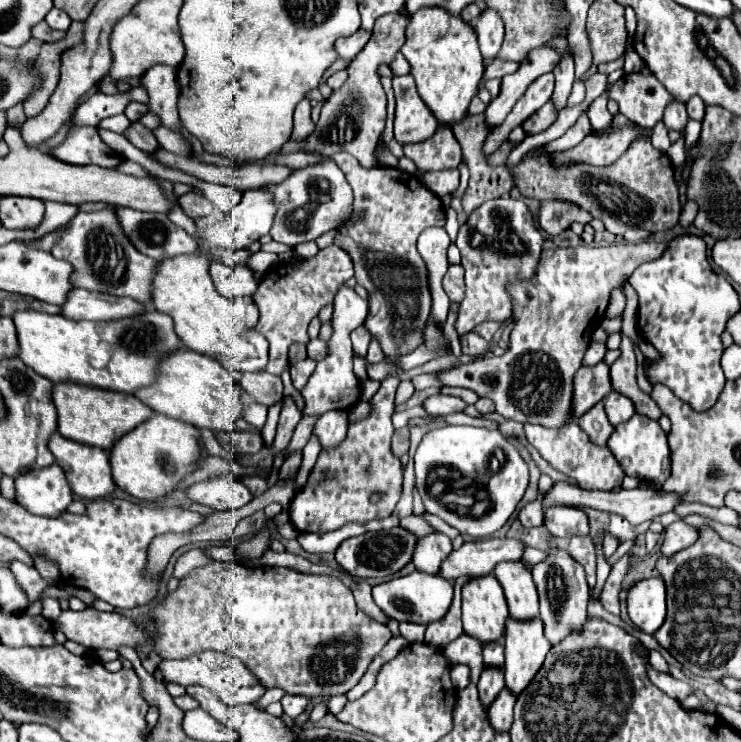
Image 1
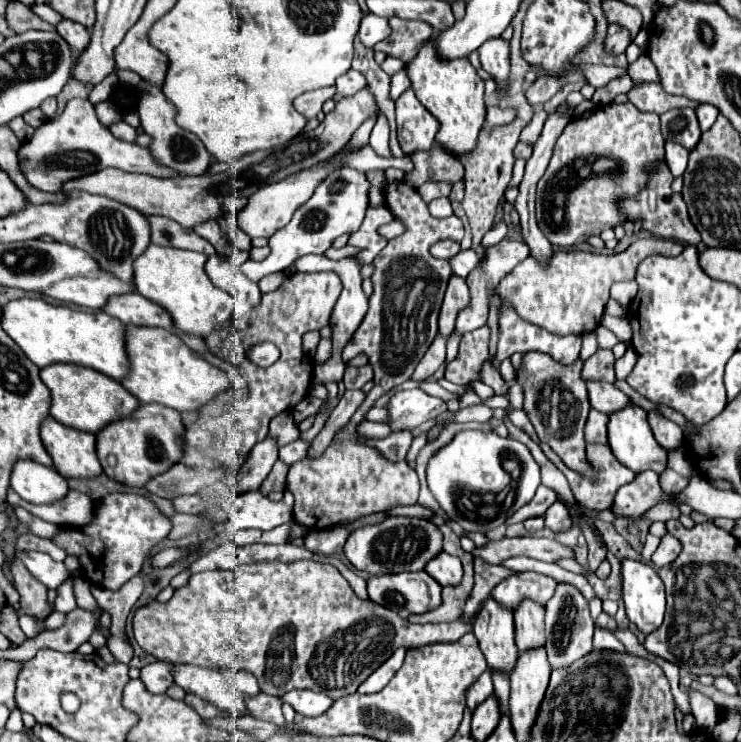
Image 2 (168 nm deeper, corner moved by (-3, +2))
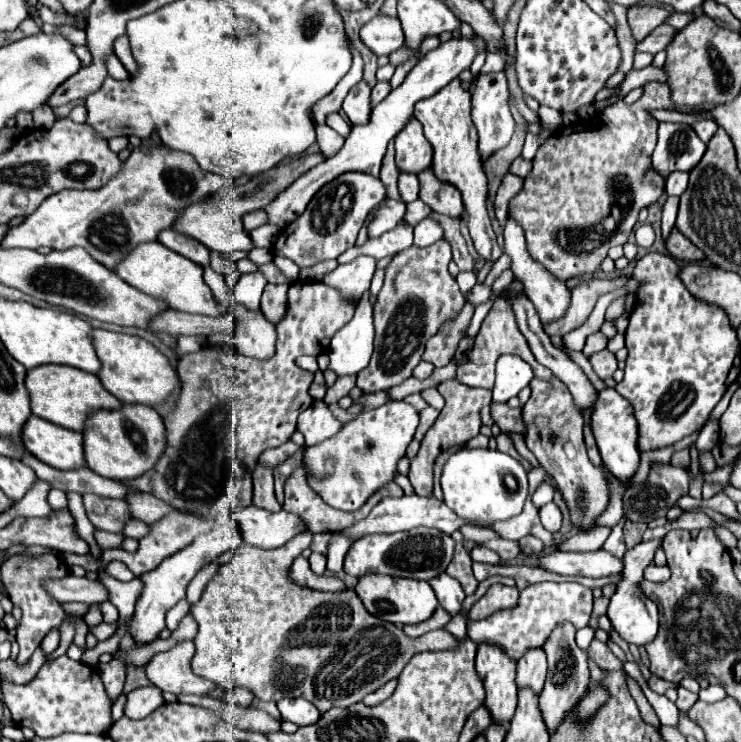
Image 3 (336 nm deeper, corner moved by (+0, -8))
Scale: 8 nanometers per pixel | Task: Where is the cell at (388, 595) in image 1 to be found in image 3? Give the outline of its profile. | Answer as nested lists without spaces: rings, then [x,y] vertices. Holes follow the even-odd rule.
[[[366,574],[360,578],[356,586],[356,594],[364,602],[366,610],[380,620],[394,622],[394,624],[418,624],[422,620],[428,620],[434,610],[438,608],[438,600],[434,596],[434,590],[428,582],[420,580],[406,580],[406,578],[390,578],[390,576],[378,576],[378,574]]]

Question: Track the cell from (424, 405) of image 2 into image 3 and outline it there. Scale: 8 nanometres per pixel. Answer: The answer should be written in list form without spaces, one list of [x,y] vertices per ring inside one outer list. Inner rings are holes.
[[[404,400],[386,402],[376,410],[358,414],[354,420],[346,422],[336,436],[306,448],[304,464],[308,466],[312,488],[320,492],[324,502],[338,510],[358,510],[370,494],[392,480],[396,462],[406,454],[418,422],[418,410]]]

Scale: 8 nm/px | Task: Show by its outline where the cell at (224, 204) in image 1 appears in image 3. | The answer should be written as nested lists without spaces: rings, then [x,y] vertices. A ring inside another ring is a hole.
[[[256,210],[256,212],[248,212],[248,216],[244,218],[244,228],[246,230],[252,230],[252,228],[258,228],[266,222],[266,214],[262,210]]]

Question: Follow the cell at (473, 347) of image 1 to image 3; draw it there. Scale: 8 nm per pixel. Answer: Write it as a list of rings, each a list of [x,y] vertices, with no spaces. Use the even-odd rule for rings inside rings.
[[[492,402],[490,408],[492,408],[494,422],[500,426],[500,430],[504,434],[510,434],[510,432],[522,432],[524,434],[524,422],[522,422],[520,408],[518,410],[510,408],[504,402]]]

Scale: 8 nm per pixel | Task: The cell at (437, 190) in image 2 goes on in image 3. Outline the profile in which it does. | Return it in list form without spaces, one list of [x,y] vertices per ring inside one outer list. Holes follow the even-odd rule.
[[[414,200],[414,202],[408,204],[408,210],[406,210],[406,216],[404,216],[404,218],[406,218],[408,224],[414,226],[414,224],[418,224],[422,218],[426,218],[430,212],[432,212],[432,210],[428,208],[428,204],[424,204],[422,200]]]

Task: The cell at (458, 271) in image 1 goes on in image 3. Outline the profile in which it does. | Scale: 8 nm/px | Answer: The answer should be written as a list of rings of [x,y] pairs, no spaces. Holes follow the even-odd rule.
[[[466,302],[464,308],[460,310],[460,316],[456,320],[452,320],[452,324],[444,324],[444,328],[440,328],[440,332],[428,340],[422,360],[432,362],[436,368],[446,366],[452,360],[452,356],[458,348],[458,342],[466,334],[472,314],[474,314],[474,304]]]

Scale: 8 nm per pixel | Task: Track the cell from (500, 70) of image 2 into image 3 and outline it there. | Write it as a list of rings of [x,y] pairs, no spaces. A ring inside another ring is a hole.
[[[504,72],[478,76],[474,92],[472,92],[472,122],[478,130],[478,150],[480,150],[482,158],[488,158],[496,150],[504,148],[516,130],[516,122],[508,108],[508,98],[510,98],[510,90],[508,90]]]

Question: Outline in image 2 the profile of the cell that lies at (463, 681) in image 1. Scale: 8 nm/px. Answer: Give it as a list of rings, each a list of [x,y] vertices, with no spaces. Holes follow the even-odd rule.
[[[487,670],[479,682],[475,686],[471,686],[471,690],[467,692],[467,708],[475,710],[483,700],[487,700],[493,694],[493,680],[491,680],[491,672]]]

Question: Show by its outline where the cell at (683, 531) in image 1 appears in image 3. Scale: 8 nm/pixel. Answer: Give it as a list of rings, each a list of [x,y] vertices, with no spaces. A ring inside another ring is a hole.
[[[650,564],[650,566],[646,568],[646,572],[644,572],[644,578],[650,580],[650,582],[664,582],[664,580],[668,580],[668,576],[670,576],[668,564],[664,564],[664,566]]]

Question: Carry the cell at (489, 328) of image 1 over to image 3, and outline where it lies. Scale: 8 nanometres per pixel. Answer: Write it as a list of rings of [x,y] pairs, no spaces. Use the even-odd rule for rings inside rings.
[[[446,380],[438,386],[438,392],[444,396],[446,406],[442,408],[438,420],[434,422],[434,426],[426,432],[426,436],[420,442],[420,450],[416,454],[416,458],[410,464],[410,472],[408,478],[414,486],[414,492],[420,496],[430,496],[432,492],[432,468],[434,468],[434,460],[440,452],[456,446],[456,444],[466,444],[468,440],[472,440],[474,436],[480,434],[480,408],[490,404],[492,400],[492,390],[484,390],[484,388],[472,388],[466,386],[462,382],[454,380]]]

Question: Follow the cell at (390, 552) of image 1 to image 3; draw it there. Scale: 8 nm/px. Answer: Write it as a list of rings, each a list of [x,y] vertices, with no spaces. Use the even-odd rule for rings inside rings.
[[[412,528],[406,532],[396,532],[388,536],[364,536],[352,544],[344,560],[344,572],[356,578],[366,574],[384,574],[392,578],[416,578],[430,580],[446,570],[452,560],[456,542],[444,534],[436,532],[436,528]]]

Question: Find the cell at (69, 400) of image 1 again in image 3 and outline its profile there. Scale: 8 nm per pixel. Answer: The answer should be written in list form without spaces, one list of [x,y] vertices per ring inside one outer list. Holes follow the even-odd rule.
[[[40,366],[28,370],[26,376],[28,392],[30,392],[30,404],[32,404],[32,414],[38,418],[44,418],[52,424],[58,424],[68,430],[82,432],[88,420],[88,414],[96,410],[118,410],[122,408],[122,402],[116,400],[102,384],[96,374],[90,372],[80,372],[78,368],[68,368],[68,366]]]

